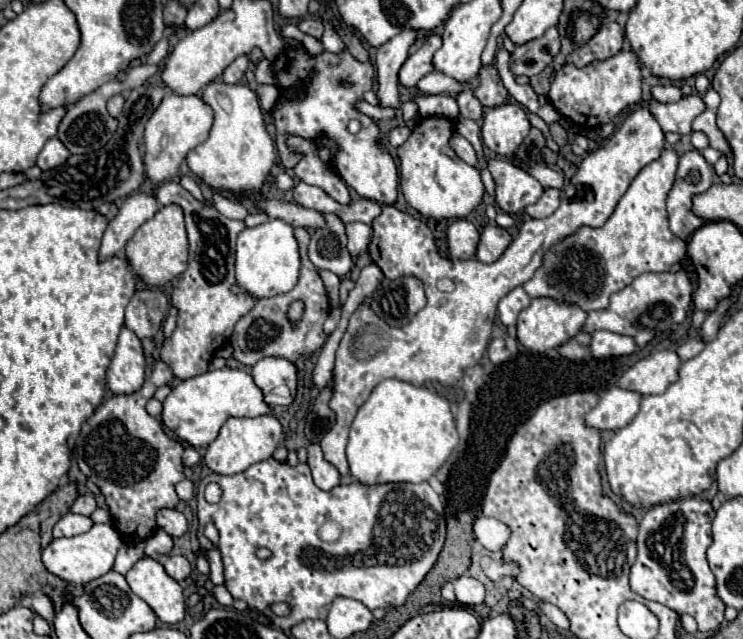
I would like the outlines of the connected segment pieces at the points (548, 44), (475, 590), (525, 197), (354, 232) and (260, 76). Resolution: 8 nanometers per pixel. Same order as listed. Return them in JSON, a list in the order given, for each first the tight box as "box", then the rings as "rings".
[{"box":[510,27,560,77],"rings":[[[550,27],[542,37],[516,47],[510,59],[510,69],[514,75],[526,75],[526,77],[538,75],[554,59],[558,51],[560,51],[558,29]]]},{"box":[452,575,484,607],"rings":[[[462,575],[462,577],[454,579],[452,583],[456,587],[456,599],[458,599],[458,603],[462,603],[466,607],[484,603],[484,585],[478,579],[474,579],[470,575]]]},{"box":[488,159,544,213],"rings":[[[490,159],[488,171],[496,183],[496,205],[504,213],[520,213],[544,193],[544,187],[532,175],[504,159]]]},{"box":[346,222,372,255],"rings":[[[354,222],[346,225],[348,238],[347,249],[350,255],[358,255],[368,249],[372,236],[372,228],[362,222]]]},{"box":[256,59,276,85],"rings":[[[262,59],[256,65],[256,81],[262,85],[276,85],[276,77],[272,71],[272,61],[270,59]]]}]

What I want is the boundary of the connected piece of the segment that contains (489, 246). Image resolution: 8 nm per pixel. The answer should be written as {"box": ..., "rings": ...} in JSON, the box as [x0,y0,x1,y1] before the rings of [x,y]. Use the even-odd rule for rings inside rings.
{"box":[476,225,512,263],"rings":[[[488,225],[482,231],[480,243],[478,243],[478,251],[476,251],[476,259],[482,263],[494,263],[510,245],[512,237],[506,229],[498,227],[498,225]]]}

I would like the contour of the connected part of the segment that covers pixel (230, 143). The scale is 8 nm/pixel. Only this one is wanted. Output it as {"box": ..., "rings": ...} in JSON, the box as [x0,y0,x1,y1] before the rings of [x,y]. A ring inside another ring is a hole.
{"box":[186,81,274,201],"rings":[[[212,81],[202,91],[202,99],[214,111],[214,125],[206,143],[192,149],[186,157],[190,171],[210,187],[210,191],[232,191],[240,193],[232,201],[244,201],[252,193],[260,191],[274,161],[274,141],[266,129],[260,103],[256,93],[242,83],[228,85],[222,81]]]}

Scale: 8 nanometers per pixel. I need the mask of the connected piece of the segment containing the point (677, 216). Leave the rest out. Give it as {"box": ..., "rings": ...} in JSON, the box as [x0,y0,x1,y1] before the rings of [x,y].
{"box":[666,151,714,239],"rings":[[[688,151],[680,157],[676,181],[666,199],[670,229],[676,237],[688,239],[700,225],[706,223],[690,211],[690,199],[702,191],[708,191],[714,179],[714,167],[706,163],[700,151]]]}

